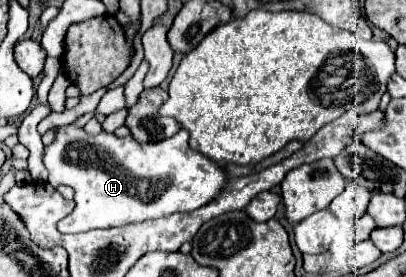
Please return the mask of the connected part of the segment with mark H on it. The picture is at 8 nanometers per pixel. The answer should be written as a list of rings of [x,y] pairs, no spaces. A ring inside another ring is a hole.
[[[72,124],[58,128],[58,136],[52,144],[45,146],[44,166],[49,177],[48,183],[54,188],[58,184],[66,184],[74,188],[74,202],[76,208],[70,216],[66,216],[60,224],[60,232],[86,232],[92,228],[110,228],[110,226],[124,226],[130,222],[142,222],[150,218],[168,216],[174,212],[190,212],[206,202],[214,200],[226,182],[226,174],[214,160],[202,156],[200,152],[188,146],[188,132],[180,130],[176,136],[152,142],[152,144],[138,144],[132,136],[118,138],[108,132],[100,132],[98,136],[88,136],[82,128],[74,128]],[[164,184],[158,192],[156,186]]]

